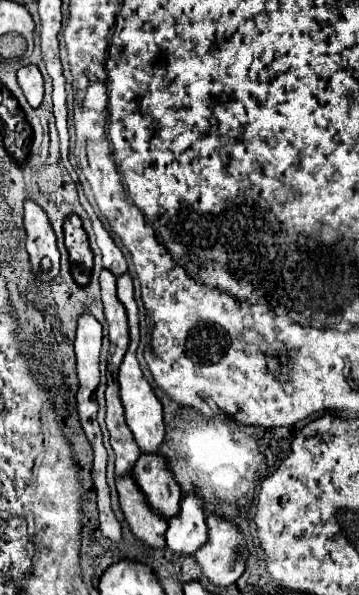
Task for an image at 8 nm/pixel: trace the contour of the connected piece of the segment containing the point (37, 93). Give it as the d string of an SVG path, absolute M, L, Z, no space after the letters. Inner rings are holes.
M23 66L17 72L19 78L19 86L27 98L27 102L31 104L31 108L37 108L43 102L43 76L39 72L37 66Z

